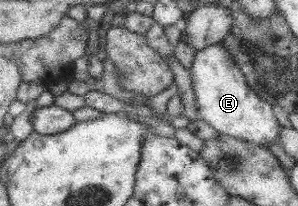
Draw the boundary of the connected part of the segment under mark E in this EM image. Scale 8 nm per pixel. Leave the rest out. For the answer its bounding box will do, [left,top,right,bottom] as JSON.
[189,41,279,148]

